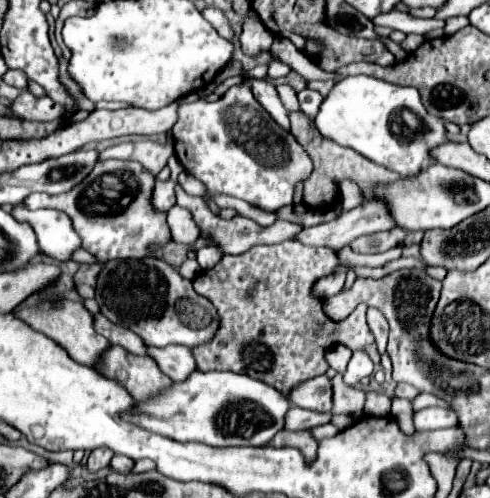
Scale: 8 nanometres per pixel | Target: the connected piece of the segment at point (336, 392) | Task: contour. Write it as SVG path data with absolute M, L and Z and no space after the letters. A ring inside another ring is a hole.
M341 373L331 379L333 383L333 413L357 413L363 415L365 407L365 391L343 385Z

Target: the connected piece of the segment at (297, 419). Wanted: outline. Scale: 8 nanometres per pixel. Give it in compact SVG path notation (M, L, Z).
M293 407L291 413L287 413L287 429L289 431L299 431L299 429L313 429L317 425L329 423L333 413L317 413L317 411L307 411L301 407Z

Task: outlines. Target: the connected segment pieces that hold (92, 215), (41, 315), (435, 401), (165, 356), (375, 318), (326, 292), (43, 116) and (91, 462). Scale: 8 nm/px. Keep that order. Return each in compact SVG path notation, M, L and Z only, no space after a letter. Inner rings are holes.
M109 159L109 161L97 161L93 171L75 189L61 193L61 195L31 193L23 201L23 205L27 209L51 207L51 209L65 211L71 217L79 237L83 237L83 249L87 249L91 255L99 257L101 261L145 259L145 257L151 257L149 245L163 247L171 241L171 231L167 225L167 213L157 211L151 203L153 187L155 187L155 177L147 169L143 169L141 163ZM115 169L127 169L127 173L135 173L135 181L133 181L133 185L125 183L125 191L111 197L109 189L103 185L103 175L111 175L111 173L115 173ZM129 191L131 191L131 197L129 197ZM125 199L129 201L127 205L123 203Z
M63 301L63 303L57 303L57 305L41 303L33 309L21 309L17 313L17 317L23 319L35 331L39 331L39 333L47 335L49 339L53 339L55 343L59 343L71 355L71 359L75 359L75 361L79 361L81 365L87 365L87 367L97 367L99 361L101 361L101 355L111 347L109 341L95 331L95 325L93 325L95 319L83 307L83 303L75 303L75 301Z
M421 393L421 395L417 395L415 399L411 399L411 407L413 407L413 411L419 411L419 409L425 409L425 407L431 407L431 405L449 407L445 401L439 401L439 397L435 397L435 395L427 395L427 393Z
M169 345L167 349L151 349L149 357L153 357L159 363L159 369L175 383L187 381L189 375L197 369L191 349L183 345Z
M369 309L369 311L367 311L367 321L369 321L371 331L375 333L375 343L377 343L377 349L379 349L379 353L383 355L383 353L385 353L385 345L387 345L389 325L387 325L385 317L383 317L377 309Z
M341 271L341 273L333 273L331 277L323 277L323 281L317 281L315 291L321 293L323 299L327 299L327 297L339 293L343 289L343 285L345 285L345 273Z
M31 93L19 95L9 105L9 115L23 121L55 121L63 119L65 107L55 103L51 97L35 97Z
M95 449L95 451L91 451L91 455L89 455L89 459L87 459L87 469L89 469L89 473L97 473L99 469L109 467L111 457L113 457L111 449Z

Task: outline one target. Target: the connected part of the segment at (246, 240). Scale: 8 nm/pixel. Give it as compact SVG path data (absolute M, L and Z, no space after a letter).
M177 185L177 205L185 207L185 209L189 209L193 213L193 219L199 225L201 235L215 239L217 241L217 247L223 251L223 255L241 255L243 251L249 251L255 245L277 245L277 243L295 239L303 231L301 225L295 225L295 223L289 223L289 221L275 221L271 227L261 227L255 221L245 219L241 215L233 217L231 221L225 221L225 219L217 217L215 213L211 213L211 209L207 207L207 203L201 197L187 195L179 185Z

